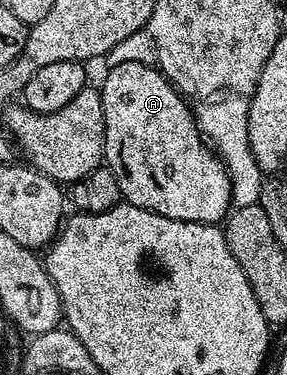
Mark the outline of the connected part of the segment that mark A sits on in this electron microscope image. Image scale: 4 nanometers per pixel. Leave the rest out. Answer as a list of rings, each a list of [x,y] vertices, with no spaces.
[[[127,61],[113,65],[107,71],[109,73],[104,77],[104,85],[99,86],[106,119],[104,159],[107,168],[112,169],[118,179],[121,198],[129,205],[166,215],[166,219],[203,225],[223,222],[233,208],[232,180],[224,162],[216,156],[211,144],[201,133],[193,110],[192,113],[188,110],[189,102],[167,81],[155,64]]]

